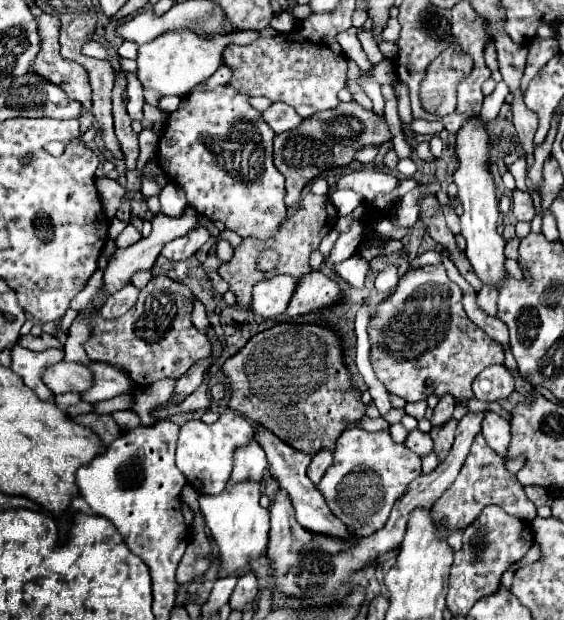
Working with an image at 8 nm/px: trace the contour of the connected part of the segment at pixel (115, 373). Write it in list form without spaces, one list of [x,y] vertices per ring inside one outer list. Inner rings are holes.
[[[98,361],[90,363],[88,367],[96,375],[96,379],[94,379],[94,385],[82,393],[82,401],[98,403],[134,389],[134,381],[128,379],[128,375],[120,367],[98,363]]]

